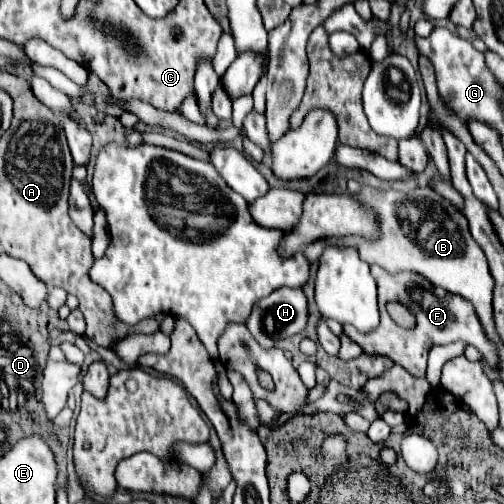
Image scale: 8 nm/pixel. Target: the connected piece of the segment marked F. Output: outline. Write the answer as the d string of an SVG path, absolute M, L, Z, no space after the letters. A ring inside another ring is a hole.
M370 266L372 276L376 278L378 284L378 304L380 304L380 326L368 334L360 334L352 326L344 326L344 332L358 342L364 352L368 354L384 354L390 356L396 364L404 366L410 374L414 376L424 376L426 374L426 360L428 360L428 350L436 344L450 344L456 340L466 340L474 348L482 352L482 360L490 368L496 366L496 346L488 342L484 334L484 326L480 326L480 318L476 318L476 310L472 310L472 304L466 298L460 298L456 294L448 294L448 290L440 290L440 286L432 286L424 276L416 276L414 272L400 272L400 274L390 274L382 266ZM388 302L400 302L406 304L408 310L416 316L416 330L406 330L400 328L390 314L386 312Z

